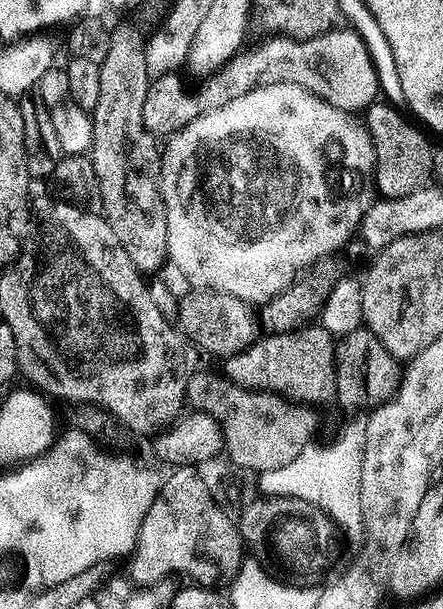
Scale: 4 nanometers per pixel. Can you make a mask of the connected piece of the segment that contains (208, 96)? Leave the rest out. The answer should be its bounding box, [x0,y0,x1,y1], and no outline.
[143,27,378,139]

